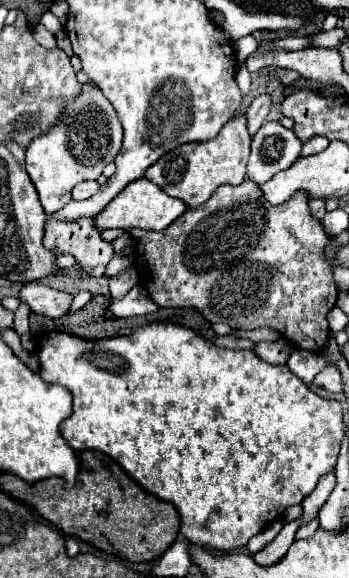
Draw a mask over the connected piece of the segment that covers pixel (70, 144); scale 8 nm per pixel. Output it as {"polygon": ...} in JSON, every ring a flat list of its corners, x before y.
{"polygon":[[84,86,80,98,68,104,64,118,44,136,34,138,26,150,26,172,32,178,46,214,70,202,70,190,84,180,98,180,102,168,114,160,122,144,122,126,112,104,98,86]]}

